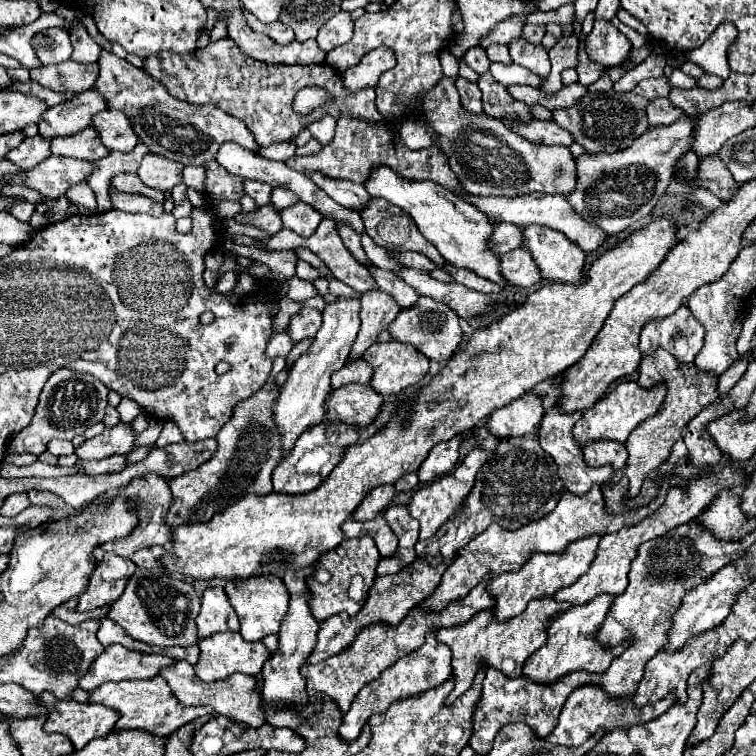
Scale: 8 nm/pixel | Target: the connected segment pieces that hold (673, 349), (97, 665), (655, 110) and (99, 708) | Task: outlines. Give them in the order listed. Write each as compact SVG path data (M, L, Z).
M680 306L672 316L664 320L652 320L642 328L640 352L642 356L648 356L658 348L664 348L678 362L690 364L702 348L702 340L704 328L686 306Z
M120 644L108 646L90 666L88 674L80 680L82 690L94 690L104 682L120 682L120 680L150 680L156 678L162 668L170 668L174 658L144 654L136 650L128 650Z
M656 98L648 104L646 114L648 114L648 124L656 126L656 124L676 122L682 116L682 110L674 104L670 104L668 98Z
M46 692L38 700L48 710L46 732L66 734L76 750L82 750L94 738L106 736L118 720L118 714L104 704L58 700L54 694Z

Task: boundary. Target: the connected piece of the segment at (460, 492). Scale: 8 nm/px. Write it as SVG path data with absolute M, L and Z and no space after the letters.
M474 448L450 474L442 476L440 480L434 480L434 482L422 486L422 488L414 494L414 498L412 498L410 506L408 506L408 510L410 510L412 518L416 518L416 520L420 522L420 540L432 538L432 536L438 532L438 528L444 526L444 524L450 520L450 516L462 506L464 498L468 496L468 492L470 492L472 486L474 486L476 472L480 470L480 466L482 466L484 462L486 462L486 452L480 450L480 448Z

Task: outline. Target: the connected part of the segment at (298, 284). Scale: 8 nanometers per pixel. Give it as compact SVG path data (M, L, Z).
M298 276L290 278L290 280L288 280L288 286L290 286L290 288L288 288L288 298L296 300L296 302L300 302L300 300L306 300L306 298L312 298L312 296L316 296L316 294L318 294L312 282L300 280Z

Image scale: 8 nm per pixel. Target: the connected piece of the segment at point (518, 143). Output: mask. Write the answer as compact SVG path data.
M442 78L438 86L408 102L408 116L426 124L436 134L434 144L448 158L462 190L472 196L522 196L528 192L570 194L576 184L574 156L566 146L528 142L488 114L472 114L462 108L454 78Z

